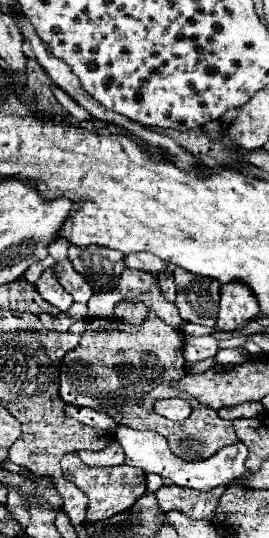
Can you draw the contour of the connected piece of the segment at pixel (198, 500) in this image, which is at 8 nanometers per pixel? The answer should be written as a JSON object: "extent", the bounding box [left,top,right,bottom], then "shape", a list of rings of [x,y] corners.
{"extent":[155,486,225,518],"shape":[[[163,486],[155,492],[161,512],[183,512],[189,518],[207,518],[207,512],[215,512],[217,502],[225,488],[215,488],[213,492],[199,492],[181,486]]]}

